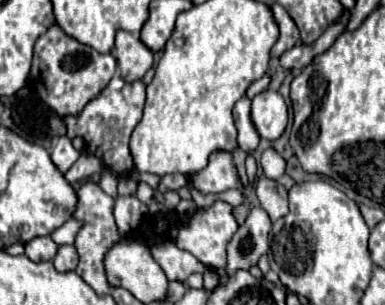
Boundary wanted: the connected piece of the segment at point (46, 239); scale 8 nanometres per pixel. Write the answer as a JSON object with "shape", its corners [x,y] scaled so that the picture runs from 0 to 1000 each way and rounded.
{"shape":[[[104,774],[104,780],[88,780],[68,800],[68,839],[88,859],[104,859],[104,852],[140,852],[151,826],[151,800],[130,780],[130,774]]]}

